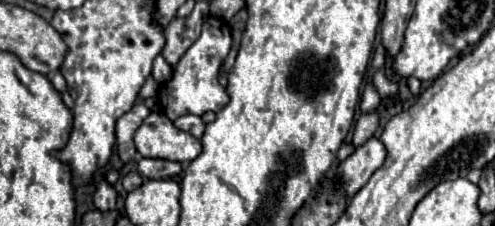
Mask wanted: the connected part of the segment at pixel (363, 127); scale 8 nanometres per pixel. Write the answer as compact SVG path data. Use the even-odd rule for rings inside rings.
M378 110L378 112L372 112L372 114L362 114L362 116L358 118L358 122L356 122L352 144L354 144L354 146L360 146L360 144L364 144L368 138L372 138L374 130L378 128L378 122L380 122L380 110Z

